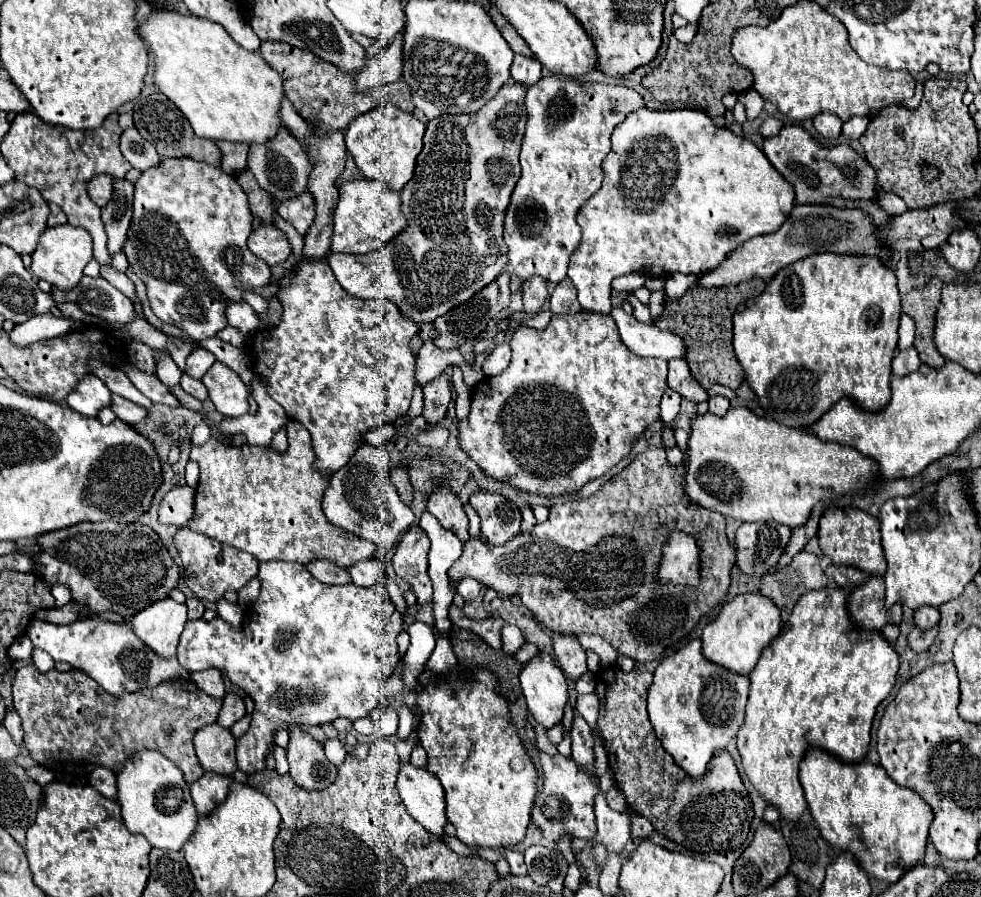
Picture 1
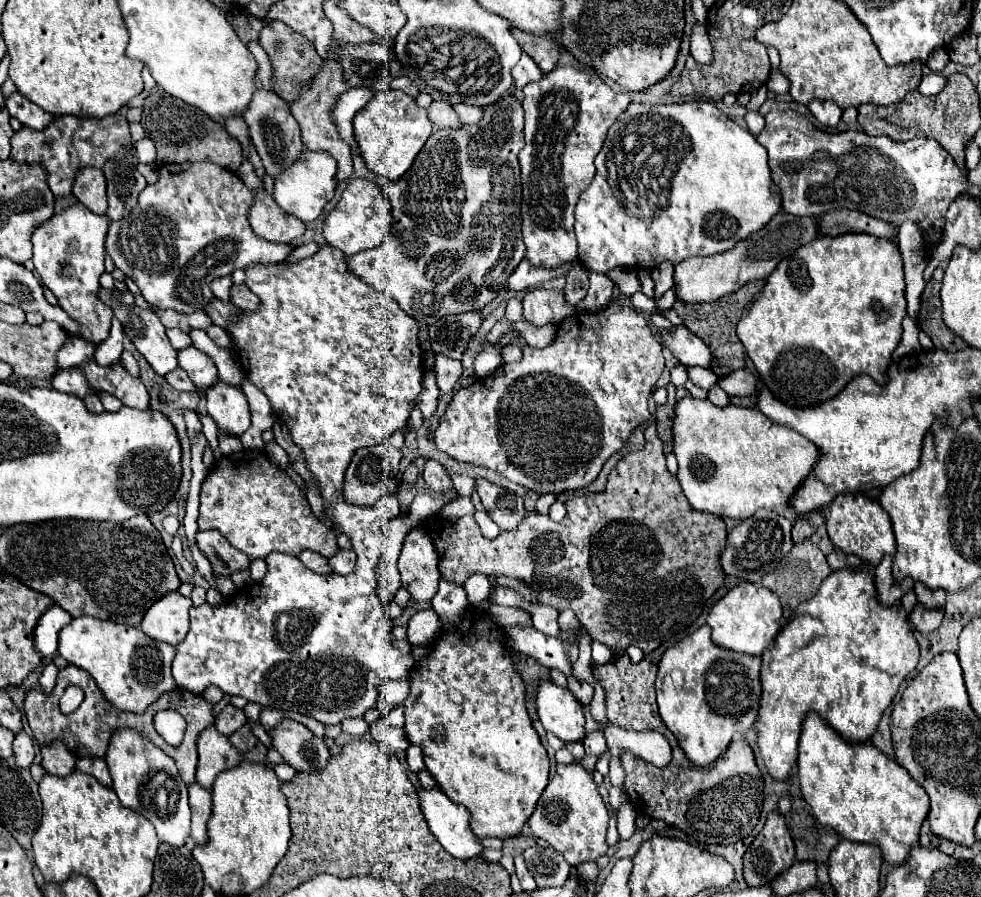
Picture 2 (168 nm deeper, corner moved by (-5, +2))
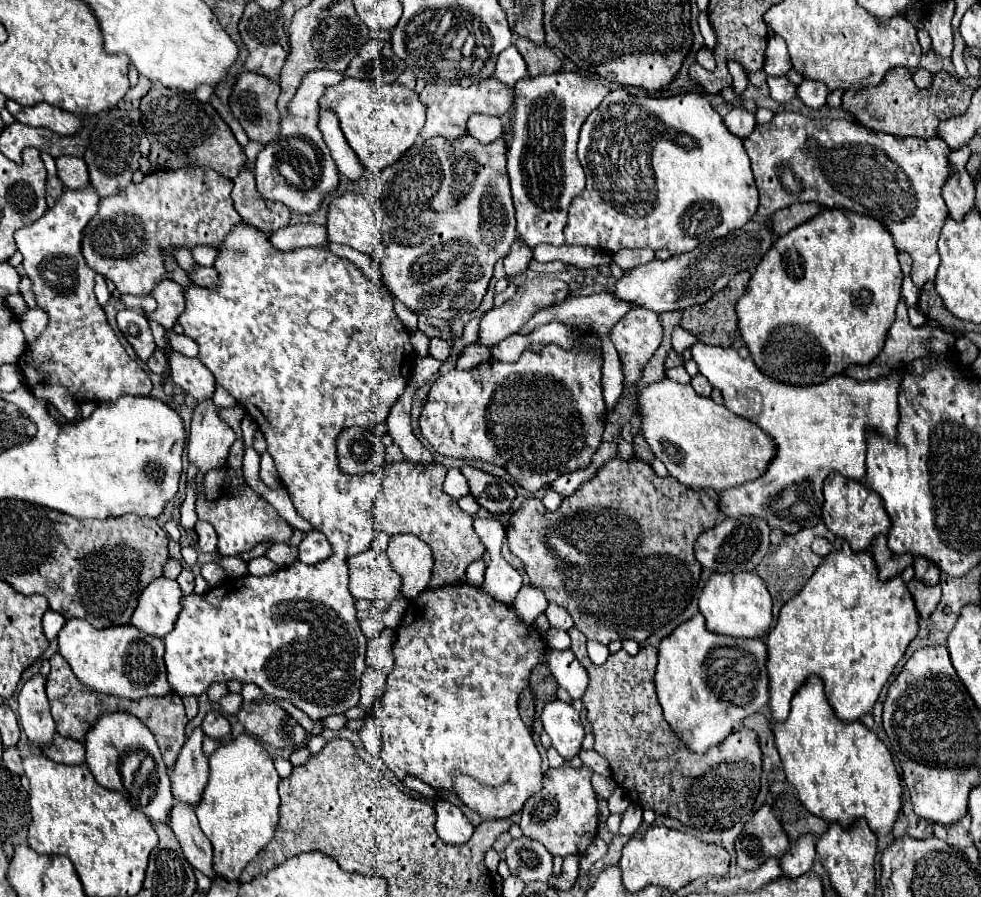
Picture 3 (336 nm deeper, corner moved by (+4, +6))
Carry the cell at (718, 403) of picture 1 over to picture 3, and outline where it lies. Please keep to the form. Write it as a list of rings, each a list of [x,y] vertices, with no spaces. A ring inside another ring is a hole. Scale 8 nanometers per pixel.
[[[699,373],[697,377],[693,377],[693,379],[691,379],[691,387],[693,387],[699,395],[703,395],[703,397],[709,397],[709,395],[711,395],[711,391],[713,391],[713,389],[711,389],[711,385],[709,385],[709,381],[707,381],[701,373]]]

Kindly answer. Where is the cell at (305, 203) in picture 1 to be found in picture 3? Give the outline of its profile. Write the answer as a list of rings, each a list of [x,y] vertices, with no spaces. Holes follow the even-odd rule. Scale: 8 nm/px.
[[[311,71],[305,75],[293,101],[289,103],[291,115],[281,119],[281,135],[257,155],[257,163],[255,163],[257,191],[265,199],[281,201],[295,213],[313,213],[319,209],[323,197],[337,189],[339,173],[333,157],[329,155],[327,145],[323,143],[321,131],[317,127],[317,115],[319,115],[319,99],[323,91],[329,85],[339,83],[341,79],[343,73],[335,73],[335,71]],[[283,163],[289,163],[293,171],[283,175],[279,169]]]

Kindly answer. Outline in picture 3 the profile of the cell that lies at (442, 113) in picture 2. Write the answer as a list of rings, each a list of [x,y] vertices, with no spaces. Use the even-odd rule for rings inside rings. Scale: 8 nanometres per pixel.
[[[491,77],[467,89],[459,85],[437,85],[437,83],[425,85],[425,89],[419,93],[419,99],[427,107],[427,121],[421,129],[421,137],[429,139],[441,135],[447,139],[457,139],[465,135],[465,123],[471,113],[485,113],[485,115],[499,115],[499,117],[505,115],[513,105],[513,91],[501,81],[497,81],[495,77]]]

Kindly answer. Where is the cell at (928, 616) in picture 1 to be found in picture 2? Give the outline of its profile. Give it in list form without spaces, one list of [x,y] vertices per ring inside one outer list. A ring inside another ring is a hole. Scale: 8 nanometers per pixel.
[[[916,583],[914,585],[914,591],[918,595],[918,601],[924,603],[926,607],[942,607],[944,605],[944,597],[946,597],[946,591],[944,589],[928,589],[924,583]]]

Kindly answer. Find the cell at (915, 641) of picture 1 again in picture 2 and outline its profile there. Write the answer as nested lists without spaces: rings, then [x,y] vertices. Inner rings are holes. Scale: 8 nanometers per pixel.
[[[916,603],[910,613],[910,623],[920,633],[930,633],[940,627],[942,617],[944,617],[944,609],[928,609],[922,603]]]

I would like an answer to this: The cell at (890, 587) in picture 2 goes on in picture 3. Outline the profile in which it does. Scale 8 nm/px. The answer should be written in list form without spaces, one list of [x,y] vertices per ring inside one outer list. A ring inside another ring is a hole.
[[[883,535],[873,539],[871,555],[879,571],[879,581],[889,581],[891,577],[901,575],[913,563],[911,555],[895,555],[895,553],[891,555],[891,551],[887,549],[887,539]]]

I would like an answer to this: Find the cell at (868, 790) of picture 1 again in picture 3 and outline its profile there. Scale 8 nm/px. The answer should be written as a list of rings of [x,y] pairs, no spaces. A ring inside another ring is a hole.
[[[809,677],[807,685],[803,685],[793,701],[791,701],[791,713],[785,721],[775,723],[771,721],[773,733],[775,733],[775,745],[781,755],[783,771],[787,775],[787,781],[795,785],[799,801],[821,819],[827,819],[827,823],[839,823],[841,827],[849,829],[855,821],[865,819],[875,835],[889,835],[893,831],[893,825],[899,817],[899,811],[903,807],[903,785],[899,779],[899,773],[893,765],[889,749],[877,739],[875,733],[871,733],[863,723],[841,723],[835,713],[831,711],[831,705],[827,703],[827,697],[823,693],[823,681],[819,677]]]

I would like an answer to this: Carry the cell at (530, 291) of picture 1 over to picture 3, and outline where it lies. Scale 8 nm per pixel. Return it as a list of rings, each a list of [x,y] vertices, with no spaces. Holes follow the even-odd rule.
[[[547,277],[525,279],[517,287],[517,293],[507,303],[503,303],[501,307],[493,307],[491,311],[487,311],[483,315],[481,329],[479,329],[479,343],[487,345],[487,347],[493,347],[495,343],[503,341],[505,337],[517,333],[537,311],[541,311],[545,307],[551,307],[551,305],[557,305],[557,303],[563,303],[567,299],[567,295],[569,295],[569,287],[561,279],[547,279]]]

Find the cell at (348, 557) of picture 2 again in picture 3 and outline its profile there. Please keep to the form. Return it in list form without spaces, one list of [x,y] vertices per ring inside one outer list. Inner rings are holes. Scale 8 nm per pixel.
[[[321,531],[305,533],[305,539],[299,545],[299,561],[315,565],[321,563],[323,559],[329,559],[329,555],[331,555],[331,545]]]

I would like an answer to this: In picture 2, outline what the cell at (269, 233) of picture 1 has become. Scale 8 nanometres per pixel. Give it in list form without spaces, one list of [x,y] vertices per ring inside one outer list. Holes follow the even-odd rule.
[[[248,159],[240,165],[236,175],[254,193],[254,203],[248,211],[248,221],[254,233],[272,243],[296,243],[296,239],[304,233],[304,223],[300,223],[300,219],[294,215],[280,211],[272,195],[264,189],[262,179],[254,173],[254,167]]]

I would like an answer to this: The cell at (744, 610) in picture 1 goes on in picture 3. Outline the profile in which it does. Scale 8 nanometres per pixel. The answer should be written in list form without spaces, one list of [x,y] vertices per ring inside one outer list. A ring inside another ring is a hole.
[[[715,573],[699,597],[699,611],[711,633],[741,639],[761,639],[773,621],[771,595],[757,573]]]

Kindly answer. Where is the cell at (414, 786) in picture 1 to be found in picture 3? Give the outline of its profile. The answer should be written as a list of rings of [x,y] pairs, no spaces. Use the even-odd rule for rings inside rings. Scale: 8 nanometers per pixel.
[[[437,799],[435,805],[435,831],[449,845],[463,845],[471,839],[475,825],[467,819],[467,815],[447,799]]]

